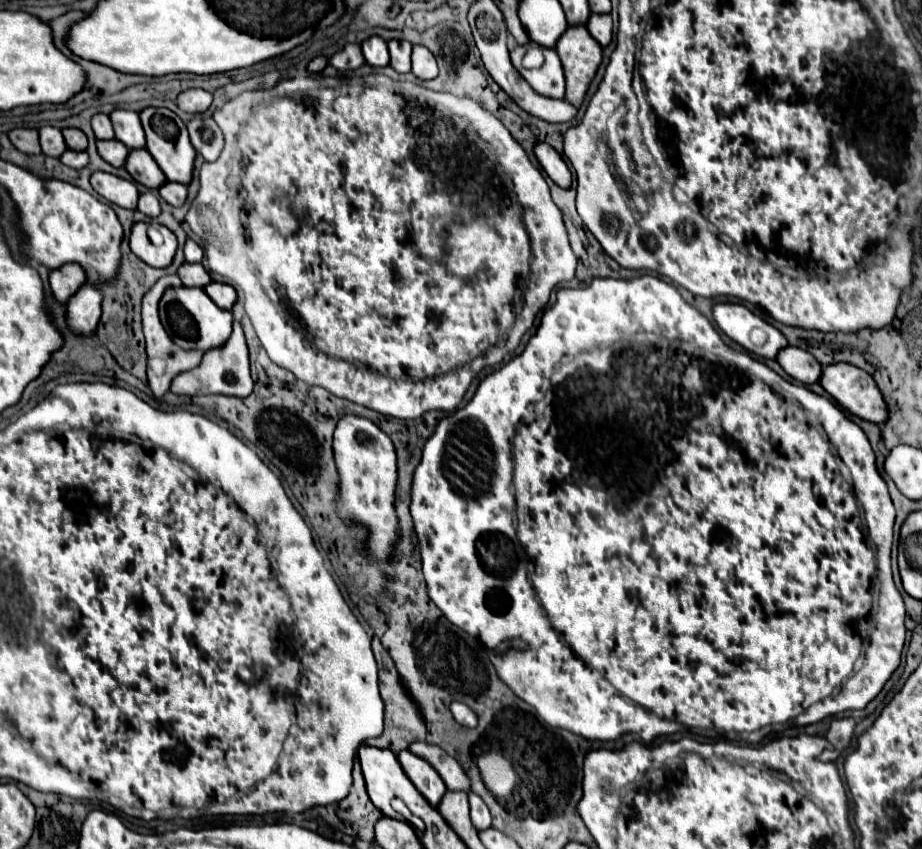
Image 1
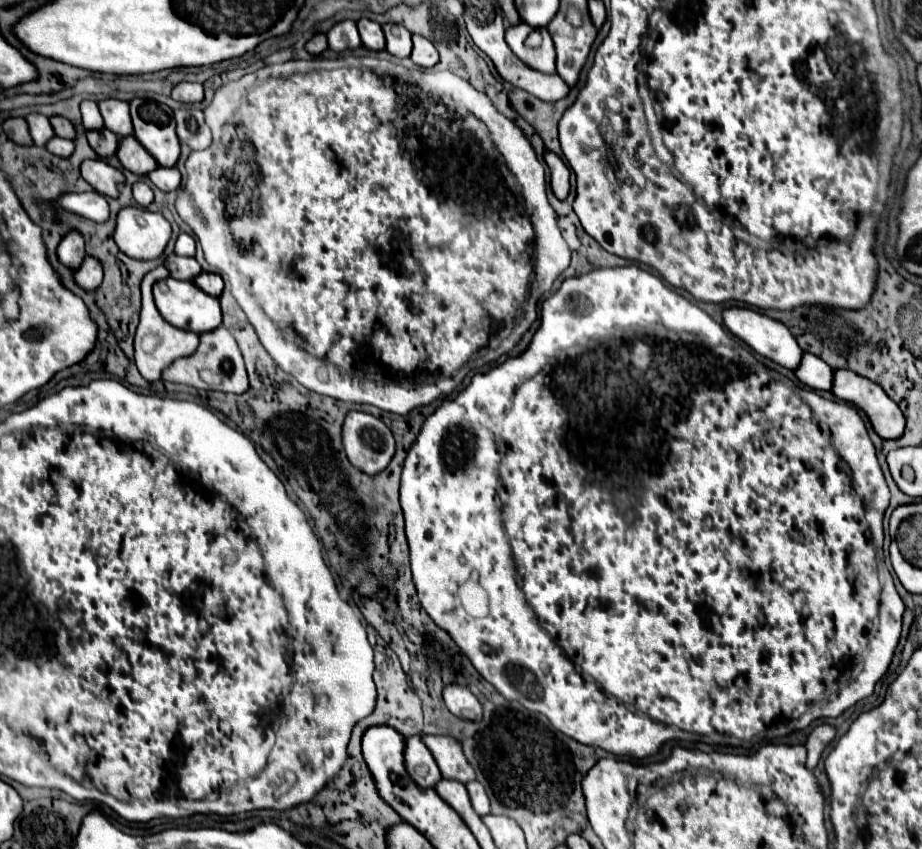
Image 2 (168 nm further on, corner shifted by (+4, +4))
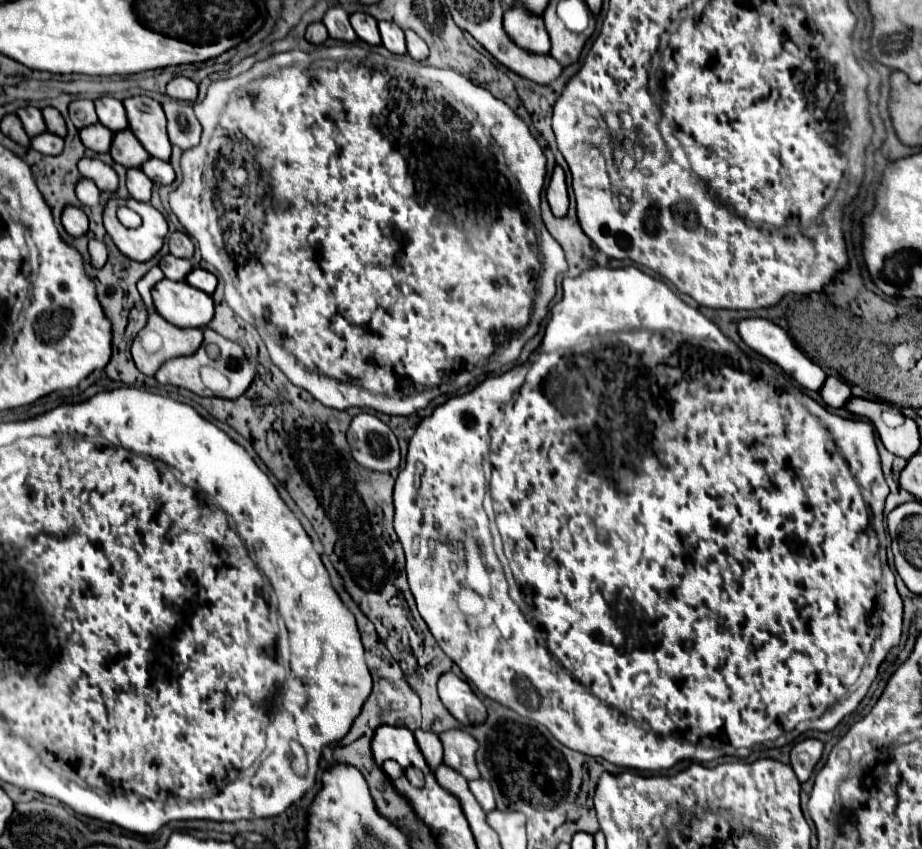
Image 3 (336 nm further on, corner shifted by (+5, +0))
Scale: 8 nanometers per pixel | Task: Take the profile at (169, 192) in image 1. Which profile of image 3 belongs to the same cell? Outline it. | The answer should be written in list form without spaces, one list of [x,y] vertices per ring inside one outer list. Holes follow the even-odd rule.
[[[149,157],[149,159],[141,165],[141,171],[153,181],[155,187],[169,185],[169,183],[173,183],[173,179],[175,179],[175,171],[173,171],[171,163],[161,161],[161,159],[155,159],[155,157]]]

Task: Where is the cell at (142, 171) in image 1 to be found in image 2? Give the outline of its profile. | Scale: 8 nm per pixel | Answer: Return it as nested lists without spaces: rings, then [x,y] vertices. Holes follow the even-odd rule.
[[[124,137],[118,147],[118,159],[124,169],[136,175],[148,175],[150,171],[158,169],[154,157],[136,141],[136,137]]]

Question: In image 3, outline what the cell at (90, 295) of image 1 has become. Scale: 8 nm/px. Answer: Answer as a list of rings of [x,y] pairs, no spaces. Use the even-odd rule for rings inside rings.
[[[89,239],[89,253],[91,253],[91,265],[93,267],[103,267],[107,261],[107,247],[99,239]]]

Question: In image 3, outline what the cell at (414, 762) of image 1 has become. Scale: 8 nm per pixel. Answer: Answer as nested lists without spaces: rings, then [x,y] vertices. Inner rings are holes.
[[[417,729],[415,739],[419,743],[421,753],[427,757],[427,763],[431,765],[431,769],[435,769],[435,765],[443,763],[443,745],[441,745],[441,739],[437,733]]]

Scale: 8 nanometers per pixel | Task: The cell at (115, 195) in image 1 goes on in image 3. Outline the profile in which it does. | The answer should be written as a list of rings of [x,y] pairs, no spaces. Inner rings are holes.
[[[87,157],[81,159],[79,161],[79,173],[83,177],[93,179],[101,191],[115,191],[117,189],[117,183],[119,183],[117,173],[99,159],[87,159]]]

